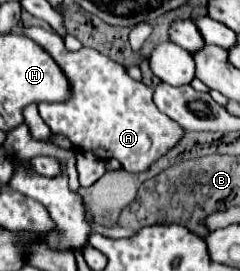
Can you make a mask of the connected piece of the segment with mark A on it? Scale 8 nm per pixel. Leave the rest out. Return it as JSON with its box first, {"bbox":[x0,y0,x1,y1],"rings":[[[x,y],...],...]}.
{"bbox":[23,27,185,173],"rings":[[[29,27],[23,29],[23,33],[45,47],[73,81],[73,99],[69,99],[69,103],[41,103],[39,115],[55,135],[67,137],[77,151],[89,151],[101,161],[113,157],[125,171],[143,173],[179,145],[185,129],[157,109],[153,103],[153,87],[131,79],[121,63],[115,63],[91,47],[67,51],[59,35],[41,27]]]}

